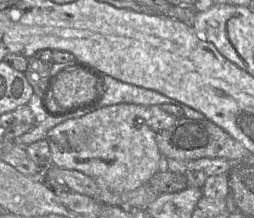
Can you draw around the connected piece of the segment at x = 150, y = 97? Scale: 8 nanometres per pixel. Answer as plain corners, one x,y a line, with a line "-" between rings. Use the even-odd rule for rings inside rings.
103,75
106,91
102,100
98,103
98,108
119,104
138,104
142,106
161,105
163,103
174,104
183,109
184,116
190,119
201,120
205,115
192,107
167,97
155,90
143,88
130,83
120,81
109,75

